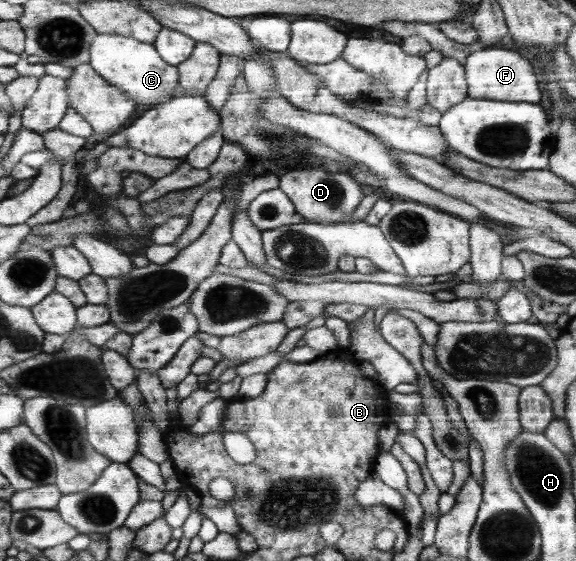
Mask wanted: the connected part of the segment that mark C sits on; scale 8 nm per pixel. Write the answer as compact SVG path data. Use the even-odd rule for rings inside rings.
M96 33L89 54L89 63L97 74L107 79L113 86L120 87L135 102L153 106L172 100L173 88L177 86L177 80L179 80L178 66L165 62L153 45L118 34Z

